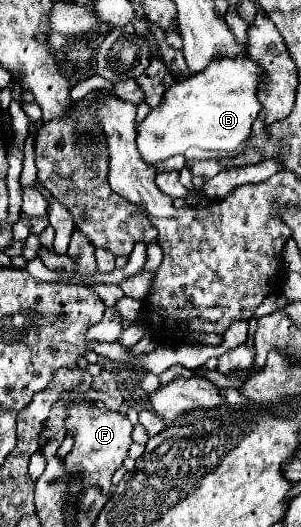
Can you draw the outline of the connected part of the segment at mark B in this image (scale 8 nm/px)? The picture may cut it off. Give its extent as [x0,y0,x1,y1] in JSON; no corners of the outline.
[137,55,265,165]

